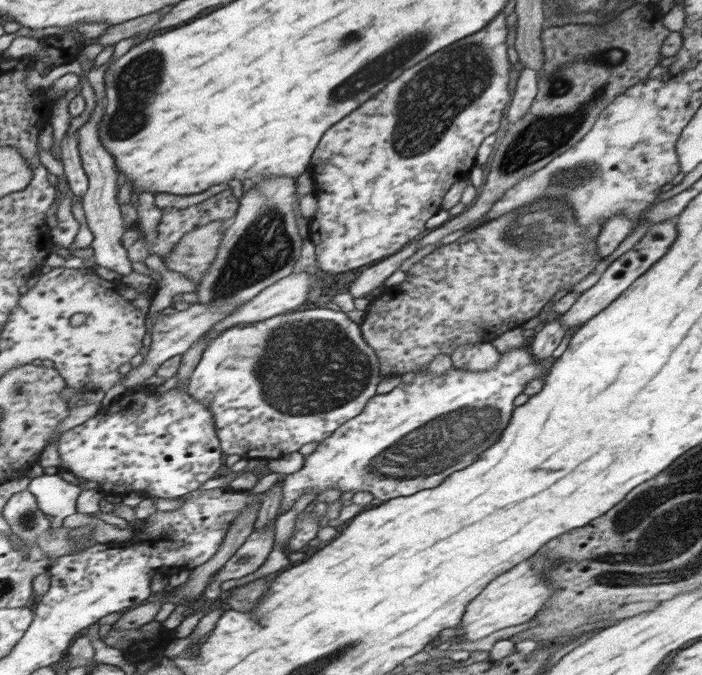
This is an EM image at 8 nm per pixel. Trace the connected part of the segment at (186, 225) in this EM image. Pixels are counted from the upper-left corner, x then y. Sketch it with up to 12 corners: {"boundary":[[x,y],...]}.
{"boundary":[[231,190],[186,209],[168,207],[156,225],[156,242],[127,245],[131,262],[168,258],[188,232],[237,213]]}

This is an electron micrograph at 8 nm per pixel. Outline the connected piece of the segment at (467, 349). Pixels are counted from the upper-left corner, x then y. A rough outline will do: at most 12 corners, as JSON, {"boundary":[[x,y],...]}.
{"boundary":[[491,341],[458,345],[451,356],[462,371],[494,367],[500,352]]}

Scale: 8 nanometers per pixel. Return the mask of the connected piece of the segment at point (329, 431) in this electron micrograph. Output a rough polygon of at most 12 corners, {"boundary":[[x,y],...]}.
{"boundary":[[323,306],[212,338],[187,392],[223,453],[271,461],[361,414],[381,379]]}

